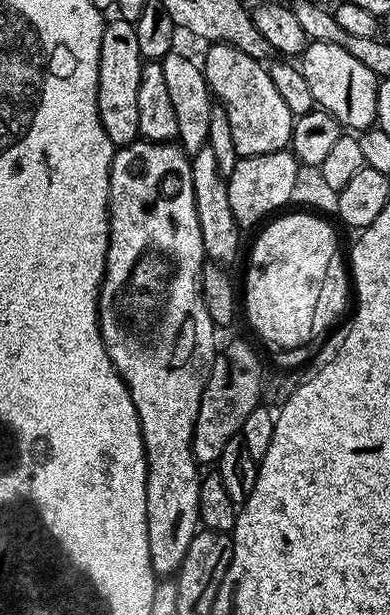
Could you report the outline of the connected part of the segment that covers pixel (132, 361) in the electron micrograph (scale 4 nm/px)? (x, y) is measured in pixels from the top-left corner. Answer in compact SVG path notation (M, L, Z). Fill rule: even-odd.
M171 182L171 186L179 186L179 190L175 190L175 198L114 198L114 196L109 196L107 201L107 255L105 256L105 272L103 273L102 285L102 289L105 291L105 314L106 317L107 314L111 317L111 334L109 330L103 336L105 352L109 356L109 360L115 363L116 372L121 376L123 383L127 385L127 391L133 400L133 408L137 408L143 447L147 453L147 539L149 540L149 552L151 553L151 568L159 576L171 576L178 571L181 560L185 560L185 552L189 548L193 536L200 529L199 484L201 481L201 467L195 461L191 451L191 433L197 420L199 401L207 387L207 378L211 375L211 365L215 363L217 353L217 345L215 346L217 327L203 303L201 280L203 279L205 255L201 244L201 224L197 224L197 206L193 200L193 182ZM150 246L156 246L157 249L164 250L171 259L165 262ZM163 302L167 302L167 304L163 315L159 318L159 327L155 330L155 339L151 342L150 350L149 347L142 346L136 340L142 330L146 328L147 320Z

